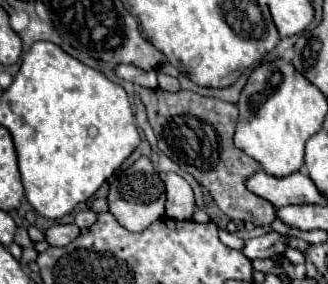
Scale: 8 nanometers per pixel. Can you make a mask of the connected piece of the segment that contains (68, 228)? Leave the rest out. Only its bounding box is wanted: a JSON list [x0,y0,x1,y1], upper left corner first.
[45,225,81,247]

